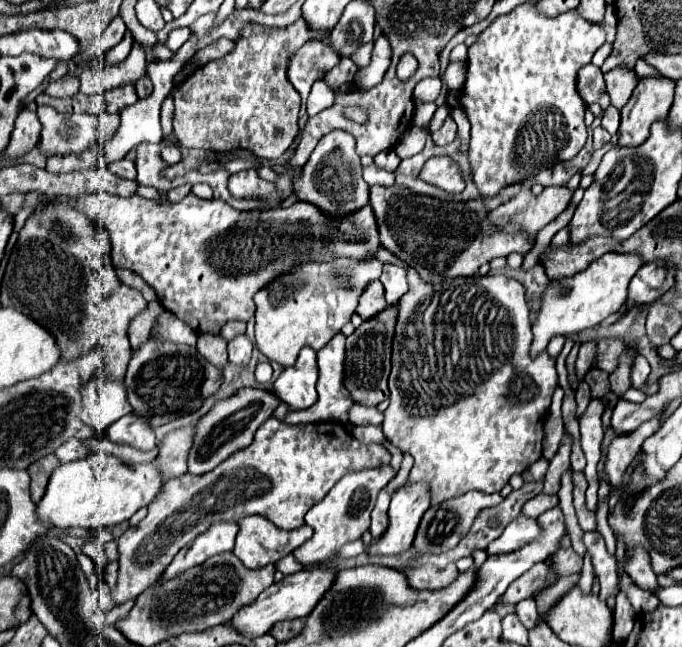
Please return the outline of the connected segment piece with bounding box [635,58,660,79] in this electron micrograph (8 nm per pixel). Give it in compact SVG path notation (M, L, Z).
M639 58L636 61L635 72L639 79L643 79L648 76L660 76L659 72L655 68L648 66L642 58Z

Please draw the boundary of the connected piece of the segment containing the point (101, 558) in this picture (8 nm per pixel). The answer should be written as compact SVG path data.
M88 540L88 542L82 546L82 552L84 552L88 558L92 558L94 566L96 566L96 574L98 574L98 576L102 576L102 570L104 570L104 566L106 566L104 550L102 550L100 546L96 546L92 540Z

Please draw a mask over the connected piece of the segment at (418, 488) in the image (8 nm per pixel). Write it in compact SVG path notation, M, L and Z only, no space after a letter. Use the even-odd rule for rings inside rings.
M416 482L416 484L404 484L400 490L396 490L392 494L392 502L390 502L390 526L388 532L380 538L374 540L368 548L370 554L402 554L412 546L412 540L416 536L418 524L424 516L424 512L430 508L430 484L428 482Z

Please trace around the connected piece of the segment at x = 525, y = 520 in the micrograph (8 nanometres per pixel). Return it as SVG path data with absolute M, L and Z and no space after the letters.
M518 516L516 520L512 520L512 524L508 524L502 532L500 538L496 538L494 542L490 542L490 546L486 548L486 552L492 554L506 554L510 550L518 550L522 548L526 542L534 540L538 536L538 526L534 526L534 520L528 516Z

